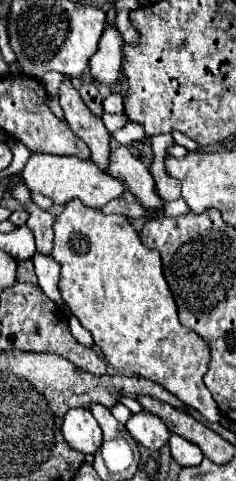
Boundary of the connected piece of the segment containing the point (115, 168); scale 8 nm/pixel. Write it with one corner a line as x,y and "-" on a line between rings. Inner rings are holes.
121,147
111,153
109,173
113,177
119,177
127,185
127,191
131,191
131,195
137,199
141,207
155,213
163,211
163,201
155,193
155,181
149,169
141,163
141,159
133,157
127,147

